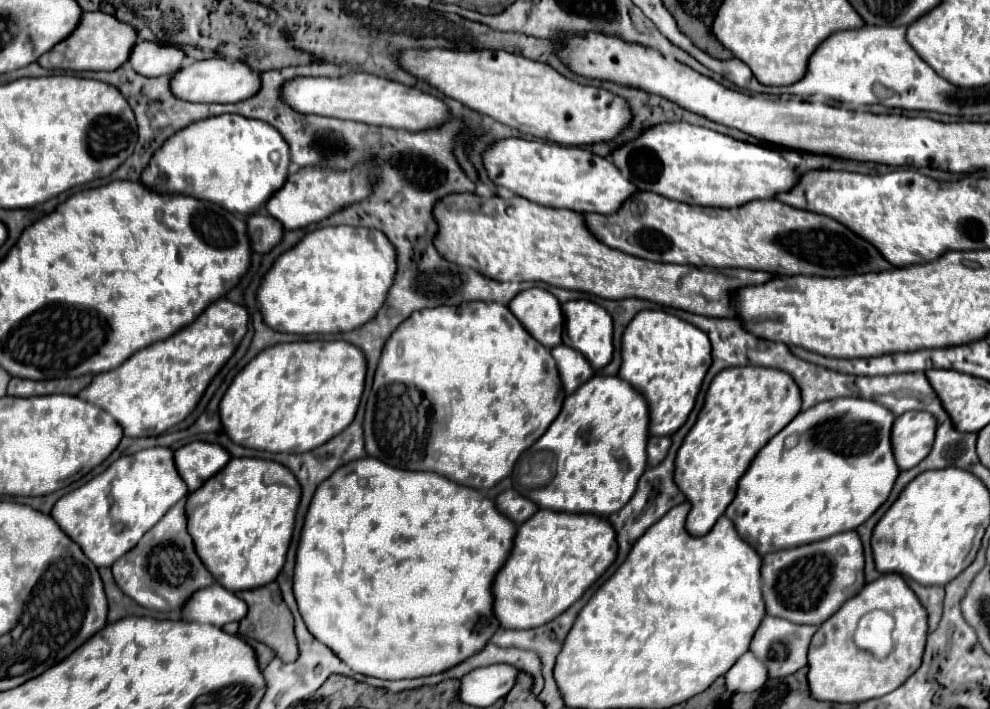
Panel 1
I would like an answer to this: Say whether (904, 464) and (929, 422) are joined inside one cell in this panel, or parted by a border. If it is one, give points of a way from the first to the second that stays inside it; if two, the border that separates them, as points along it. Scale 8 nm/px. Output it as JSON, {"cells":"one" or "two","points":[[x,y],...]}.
{"cells":"one","points":[[903,455],[906,430]]}

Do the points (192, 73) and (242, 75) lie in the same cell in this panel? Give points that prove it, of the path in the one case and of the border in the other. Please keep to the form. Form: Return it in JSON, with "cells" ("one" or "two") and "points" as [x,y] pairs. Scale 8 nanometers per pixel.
{"cells":"one","points":[[190,78]]}

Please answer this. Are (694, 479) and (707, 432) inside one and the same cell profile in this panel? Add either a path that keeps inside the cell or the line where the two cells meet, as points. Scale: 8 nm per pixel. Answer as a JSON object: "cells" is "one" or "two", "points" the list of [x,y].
{"cells":"one","points":[[703,469]]}

